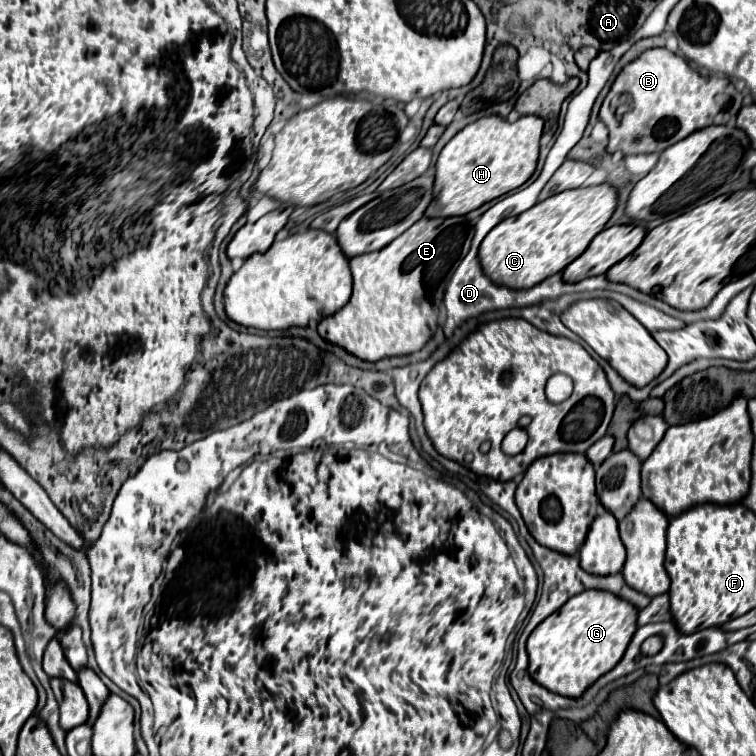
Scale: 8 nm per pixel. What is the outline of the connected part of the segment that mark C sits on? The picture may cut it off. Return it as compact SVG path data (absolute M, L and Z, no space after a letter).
M609 184L577 188L559 192L515 218L505 218L497 224L479 246L479 262L489 280L513 288L525 290L545 278L561 272L577 256L585 252L593 236L597 236L617 206L617 190Z

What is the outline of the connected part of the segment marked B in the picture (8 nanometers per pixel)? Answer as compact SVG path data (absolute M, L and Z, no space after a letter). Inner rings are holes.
M651 48L619 72L601 106L599 120L609 130L607 152L619 150L623 156L663 152L701 128L727 124L737 116L741 100L743 96L731 80L701 76L689 68L685 58L667 48Z

